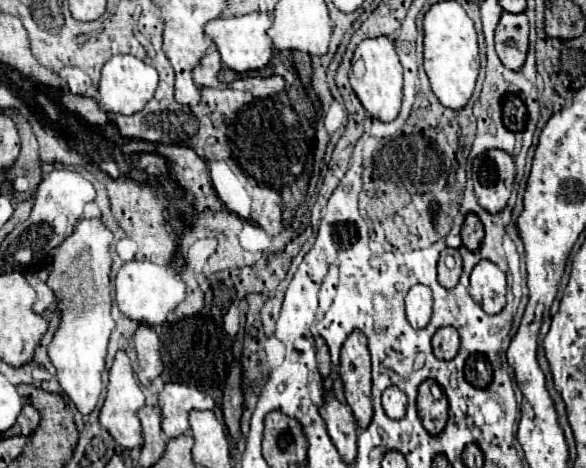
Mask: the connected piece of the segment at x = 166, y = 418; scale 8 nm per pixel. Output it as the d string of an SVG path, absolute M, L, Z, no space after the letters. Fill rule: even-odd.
M168 382L158 396L158 406L162 414L162 430L168 438L176 438L188 432L188 412L190 410L212 410L214 400L186 384Z

